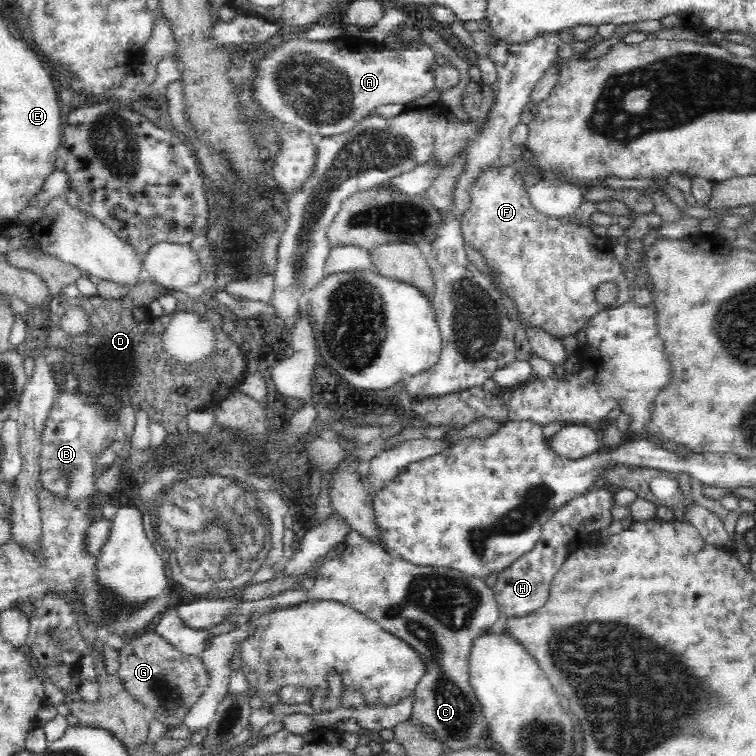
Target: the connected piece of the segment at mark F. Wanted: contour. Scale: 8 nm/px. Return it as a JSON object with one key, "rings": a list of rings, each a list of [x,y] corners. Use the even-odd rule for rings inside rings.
{"rings":[[[501,166],[492,168],[489,171],[486,171],[480,178],[476,178],[474,182],[470,183],[468,186],[468,196],[469,196],[469,204],[466,207],[466,212],[462,214],[462,222],[460,222],[461,232],[463,234],[463,239],[465,240],[465,244],[472,244],[480,254],[486,260],[486,264],[493,274],[493,278],[495,278],[494,286],[498,286],[501,288],[508,296],[516,303],[516,308],[519,312],[519,318],[521,320],[521,324],[523,329],[526,330],[528,327],[540,327],[540,329],[548,332],[548,334],[556,337],[556,339],[563,340],[567,336],[575,336],[576,332],[580,330],[582,327],[586,327],[586,324],[590,322],[591,318],[606,310],[607,308],[611,308],[612,306],[622,306],[626,304],[628,301],[632,300],[631,298],[631,290],[628,289],[628,283],[626,277],[624,276],[624,272],[621,269],[620,262],[614,257],[613,254],[606,250],[602,250],[602,244],[604,240],[598,238],[592,230],[589,228],[584,228],[584,226],[576,226],[572,224],[572,221],[569,224],[562,225],[559,218],[550,217],[546,214],[542,214],[532,206],[530,203],[530,199],[528,198],[528,189],[524,188],[524,176],[529,171],[514,171],[514,168],[511,166]],[[602,282],[616,282],[618,285],[619,291],[617,297],[615,298],[615,302],[610,306],[600,305],[596,298],[594,297],[594,292],[596,292],[596,288],[598,288],[599,284]]]}

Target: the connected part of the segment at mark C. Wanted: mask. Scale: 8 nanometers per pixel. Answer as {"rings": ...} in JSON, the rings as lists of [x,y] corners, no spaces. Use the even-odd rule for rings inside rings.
{"rings":[[[352,529],[346,533],[342,542],[336,544],[327,552],[322,562],[315,578],[315,584],[311,589],[302,588],[292,591],[288,589],[276,594],[276,596],[262,598],[262,600],[256,600],[256,602],[238,602],[235,598],[196,599],[177,606],[178,616],[188,628],[206,630],[212,625],[224,622],[224,614],[250,615],[253,613],[260,616],[265,612],[275,611],[275,608],[289,607],[307,600],[338,601],[342,605],[351,606],[366,618],[375,620],[390,634],[394,634],[403,639],[404,642],[410,643],[426,659],[426,663],[428,663],[427,672],[423,674],[421,681],[413,690],[412,716],[424,723],[432,738],[441,742],[446,750],[452,752],[458,752],[458,750],[464,750],[464,748],[486,746],[484,713],[482,713],[480,702],[478,702],[472,690],[472,685],[470,685],[468,666],[473,640],[480,632],[493,628],[502,620],[494,598],[493,588],[488,587],[483,580],[477,580],[476,577],[464,577],[456,570],[442,567],[415,566],[403,560],[399,555],[386,551],[379,543],[364,538],[362,534],[358,534]]]}

